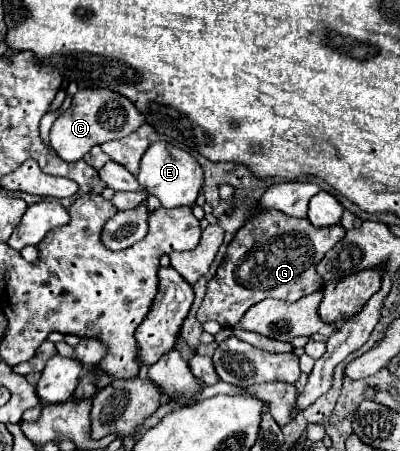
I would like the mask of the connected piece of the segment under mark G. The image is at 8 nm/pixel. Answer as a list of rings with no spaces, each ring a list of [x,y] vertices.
[[[253,210],[245,226],[229,242],[223,264],[207,286],[207,296],[197,312],[197,320],[201,324],[215,320],[225,328],[233,328],[249,306],[265,298],[295,302],[321,290],[323,280],[315,272],[315,266],[343,236],[345,230],[341,224],[315,228],[307,218],[289,218],[277,210]]]

